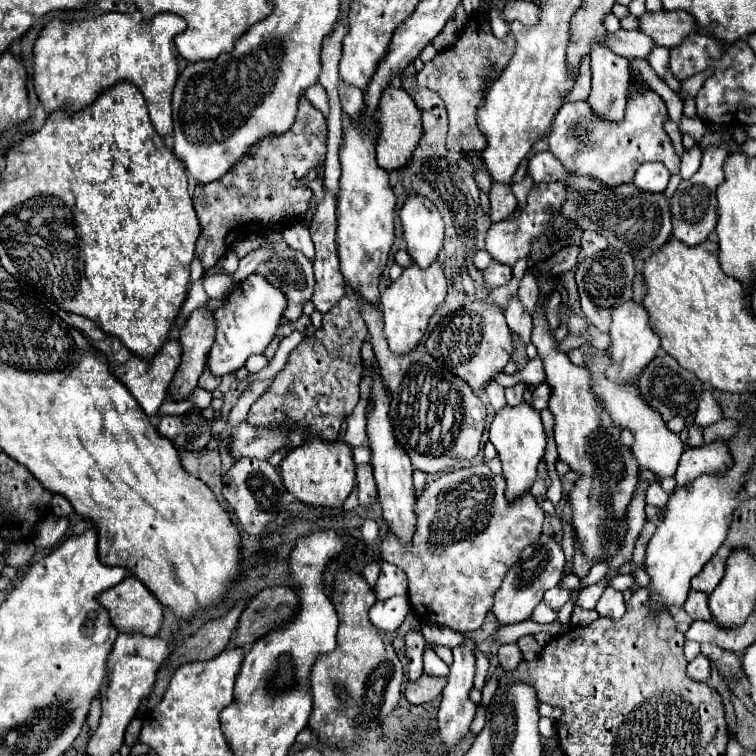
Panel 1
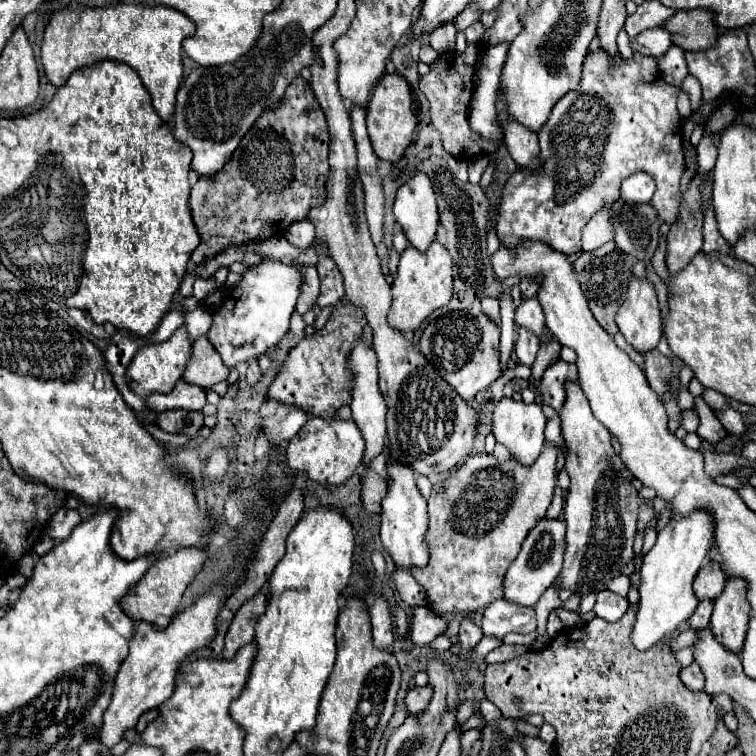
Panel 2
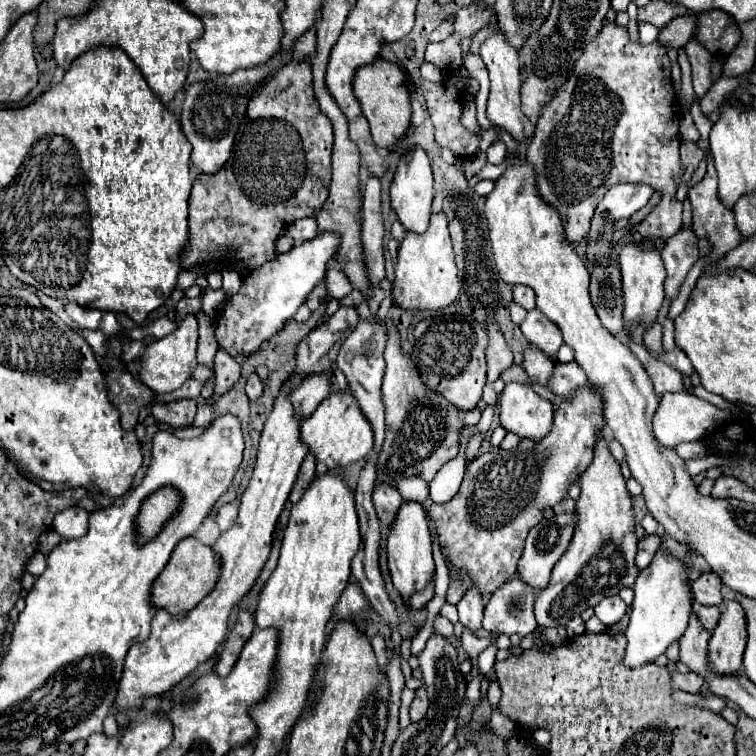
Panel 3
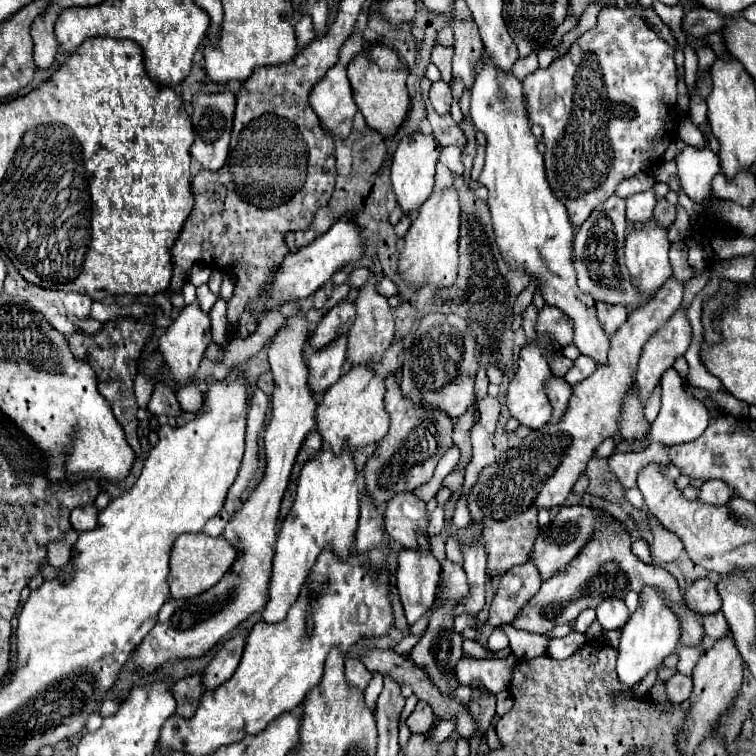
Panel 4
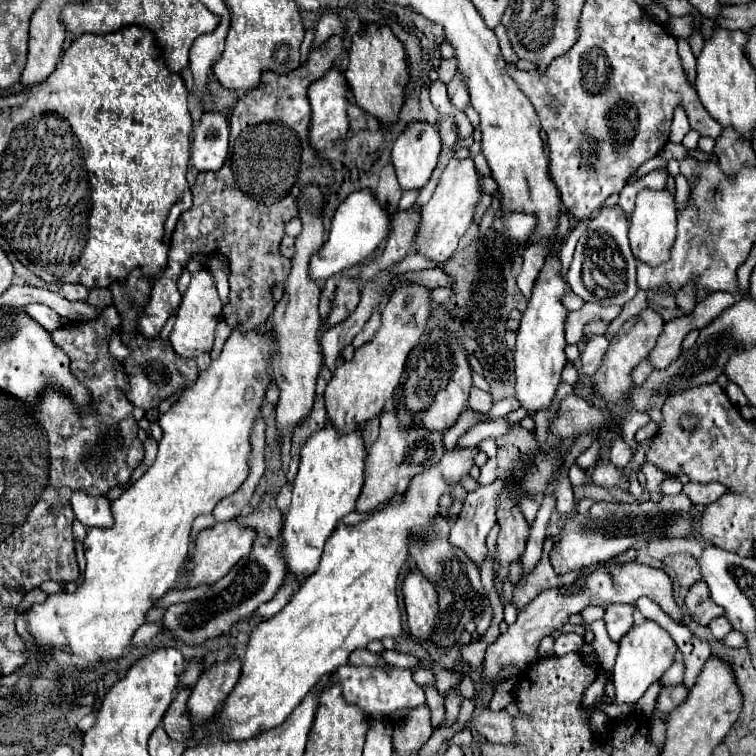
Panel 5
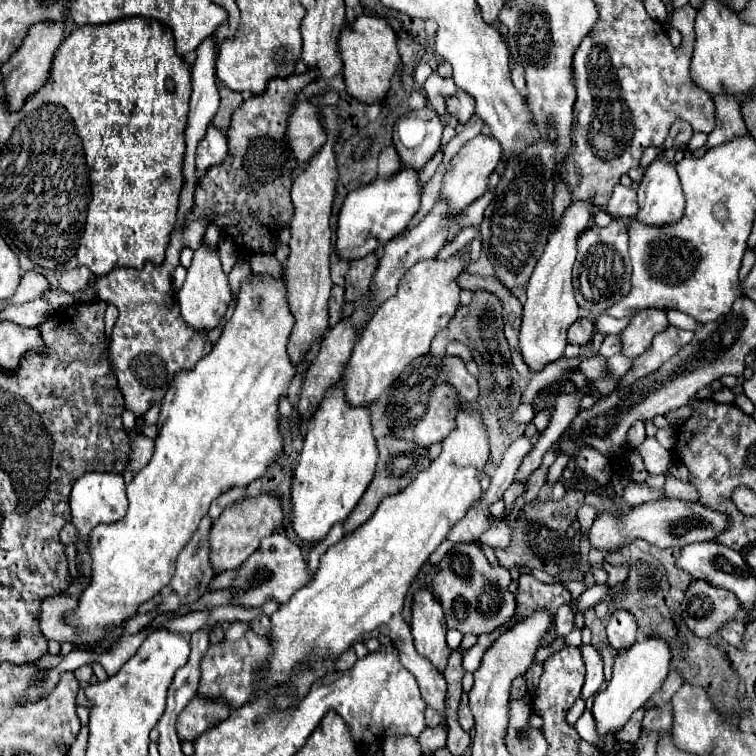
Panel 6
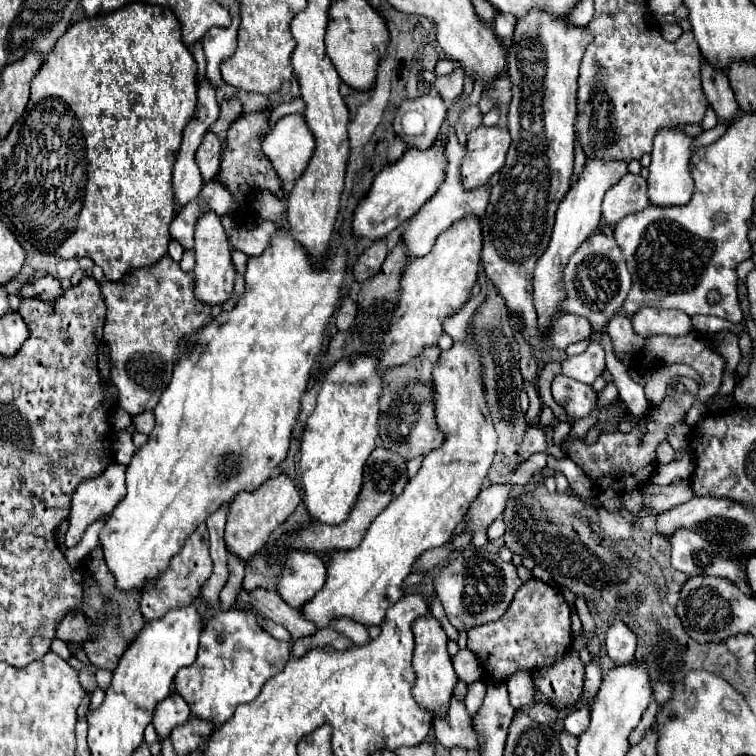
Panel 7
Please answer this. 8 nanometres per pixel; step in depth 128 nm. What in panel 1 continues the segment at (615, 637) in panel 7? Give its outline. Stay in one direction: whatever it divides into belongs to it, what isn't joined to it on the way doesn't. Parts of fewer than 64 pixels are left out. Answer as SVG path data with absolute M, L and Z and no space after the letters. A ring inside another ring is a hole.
M608 586L604 590L604 594L600 596L598 604L596 604L596 612L600 616L608 616L608 618L622 618L624 616L624 598L620 590L614 590L612 586Z

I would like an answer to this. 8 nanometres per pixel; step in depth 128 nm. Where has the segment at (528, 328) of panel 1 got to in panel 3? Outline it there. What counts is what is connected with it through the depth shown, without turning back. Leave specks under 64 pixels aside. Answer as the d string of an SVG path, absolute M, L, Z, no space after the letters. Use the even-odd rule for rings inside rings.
M528 344L522 352L522 366L528 372L530 380L534 384L542 384L542 386L548 384L550 372L554 370L554 364L540 350L536 350L532 344Z

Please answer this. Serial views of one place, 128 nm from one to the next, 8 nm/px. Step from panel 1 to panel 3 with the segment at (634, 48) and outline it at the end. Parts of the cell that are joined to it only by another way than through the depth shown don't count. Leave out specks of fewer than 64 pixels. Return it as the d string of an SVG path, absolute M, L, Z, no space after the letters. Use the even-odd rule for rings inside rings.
M692 14L678 16L670 20L664 28L658 30L658 44L664 44L666 48L676 48L680 50L688 40L692 40L692 34L696 30L696 18Z

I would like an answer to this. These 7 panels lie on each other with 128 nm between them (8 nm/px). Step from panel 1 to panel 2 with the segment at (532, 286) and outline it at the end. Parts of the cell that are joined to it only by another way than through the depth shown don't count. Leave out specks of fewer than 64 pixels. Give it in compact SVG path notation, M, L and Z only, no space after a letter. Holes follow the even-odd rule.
M536 296L522 298L520 306L516 308L516 324L532 330L538 338L542 338L542 330L546 324L544 324L544 312L542 312Z

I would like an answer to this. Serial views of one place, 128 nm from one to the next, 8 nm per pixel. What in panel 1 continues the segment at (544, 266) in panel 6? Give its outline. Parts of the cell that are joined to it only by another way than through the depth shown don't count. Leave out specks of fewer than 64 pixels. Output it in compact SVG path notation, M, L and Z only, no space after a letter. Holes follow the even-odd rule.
M522 402L520 406L512 408L506 406L502 408L496 416L494 422L490 424L490 442L494 444L500 460L502 460L502 470L506 478L506 500L512 504L518 500L524 492L528 492L536 480L538 464L544 456L544 446L546 446L546 436L544 436L544 426L540 420L540 412L530 408L530 404Z

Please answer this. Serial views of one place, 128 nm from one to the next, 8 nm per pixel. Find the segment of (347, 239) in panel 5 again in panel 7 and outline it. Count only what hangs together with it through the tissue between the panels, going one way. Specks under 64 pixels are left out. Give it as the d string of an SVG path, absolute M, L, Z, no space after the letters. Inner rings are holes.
M438 142L428 150L408 148L398 162L384 166L376 174L368 194L358 202L354 210L354 216L352 216L354 236L366 238L366 240L380 240L388 236L394 228L410 220L422 208L422 204L440 188L444 180L444 166L446 166L444 148Z

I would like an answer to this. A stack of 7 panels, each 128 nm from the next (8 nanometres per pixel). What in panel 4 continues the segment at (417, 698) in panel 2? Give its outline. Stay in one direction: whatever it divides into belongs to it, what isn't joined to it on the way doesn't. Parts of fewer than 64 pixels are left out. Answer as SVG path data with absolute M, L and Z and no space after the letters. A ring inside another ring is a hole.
M420 700L420 702L416 704L414 712L412 712L412 714L408 716L408 720L406 720L410 732L420 732L420 734L428 732L428 728L432 726L432 722L434 722L434 712L432 712L430 704L426 704L424 700Z

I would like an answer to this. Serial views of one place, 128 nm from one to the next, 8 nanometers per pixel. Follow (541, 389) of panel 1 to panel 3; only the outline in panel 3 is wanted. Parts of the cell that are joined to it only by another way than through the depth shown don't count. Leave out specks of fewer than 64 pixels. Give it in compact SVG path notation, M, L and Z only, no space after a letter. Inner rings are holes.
M568 362L568 364L556 364L554 366L554 372L548 380L548 388L550 392L560 398L562 402L564 400L570 400L572 394L582 388L586 384L586 374L584 370L576 364L576 362Z

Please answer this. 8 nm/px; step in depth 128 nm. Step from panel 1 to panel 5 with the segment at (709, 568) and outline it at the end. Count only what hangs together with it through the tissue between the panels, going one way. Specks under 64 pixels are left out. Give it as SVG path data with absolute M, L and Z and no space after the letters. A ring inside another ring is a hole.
M702 580L696 582L688 590L688 610L690 610L690 616L702 626L706 626L710 620L718 618L720 614L724 614L724 608L720 608L712 600L712 596L708 592L708 584L704 584Z

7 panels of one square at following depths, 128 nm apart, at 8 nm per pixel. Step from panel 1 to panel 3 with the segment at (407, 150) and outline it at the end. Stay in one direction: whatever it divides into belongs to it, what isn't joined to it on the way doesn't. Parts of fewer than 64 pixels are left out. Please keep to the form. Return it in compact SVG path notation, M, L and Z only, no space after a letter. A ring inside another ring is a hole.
M376 60L372 66L362 66L354 76L354 94L362 104L362 112L368 118L370 132L374 144L380 148L392 148L396 140L400 140L410 128L410 92L408 92L408 76L402 72L398 64Z

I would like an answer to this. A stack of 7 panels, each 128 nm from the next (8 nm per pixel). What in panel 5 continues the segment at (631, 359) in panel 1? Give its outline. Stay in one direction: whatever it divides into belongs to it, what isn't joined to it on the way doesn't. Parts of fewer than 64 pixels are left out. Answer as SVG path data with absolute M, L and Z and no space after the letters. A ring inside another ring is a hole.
M642 190L636 198L636 210L630 216L630 248L636 260L648 266L660 266L670 256L670 248L676 238L676 208L674 208L674 192L664 190Z

